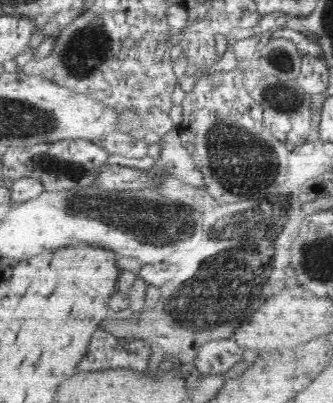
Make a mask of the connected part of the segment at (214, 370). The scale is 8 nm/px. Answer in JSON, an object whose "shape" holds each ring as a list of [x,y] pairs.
{"shape":[[[199,340],[198,354],[194,365],[204,374],[220,374],[228,371],[231,366],[245,354],[240,352],[239,345],[234,340],[205,341]]]}

